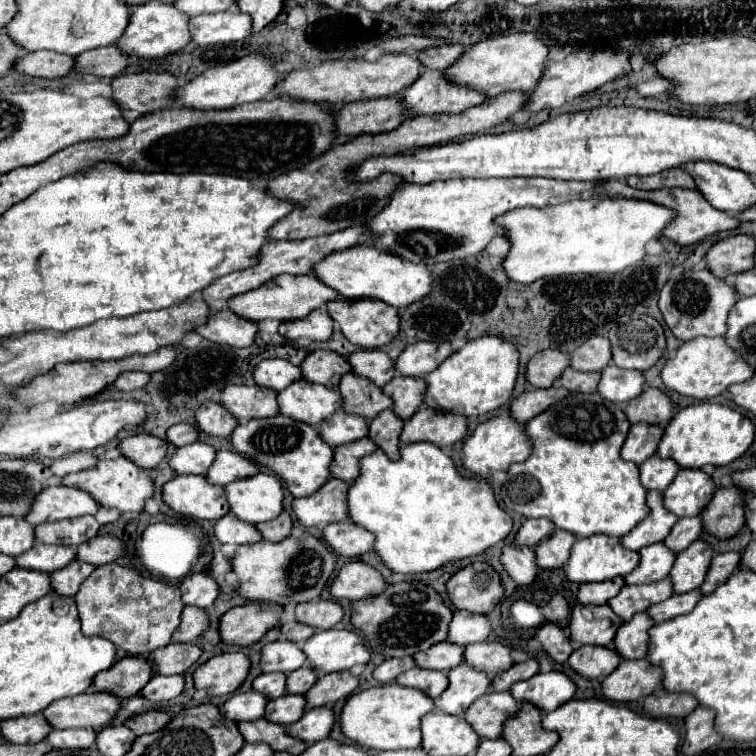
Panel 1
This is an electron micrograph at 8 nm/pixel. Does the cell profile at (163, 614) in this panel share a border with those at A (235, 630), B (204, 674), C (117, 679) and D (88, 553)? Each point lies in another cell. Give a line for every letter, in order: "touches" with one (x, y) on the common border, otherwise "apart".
A: apart
B: apart
C: touches (134, 655)
D: touches (106, 563)

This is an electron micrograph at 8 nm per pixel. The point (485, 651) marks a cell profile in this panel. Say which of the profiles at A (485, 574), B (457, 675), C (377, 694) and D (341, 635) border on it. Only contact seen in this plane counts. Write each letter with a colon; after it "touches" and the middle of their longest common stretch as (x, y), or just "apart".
A: apart
B: touches (477, 668)
C: apart
D: apart

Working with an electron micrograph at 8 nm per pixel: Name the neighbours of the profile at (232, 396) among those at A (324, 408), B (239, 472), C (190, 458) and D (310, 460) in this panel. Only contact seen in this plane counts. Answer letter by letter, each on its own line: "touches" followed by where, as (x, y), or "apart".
A: touches (276, 402)
B: apart
C: apart
D: touches (257, 418)

